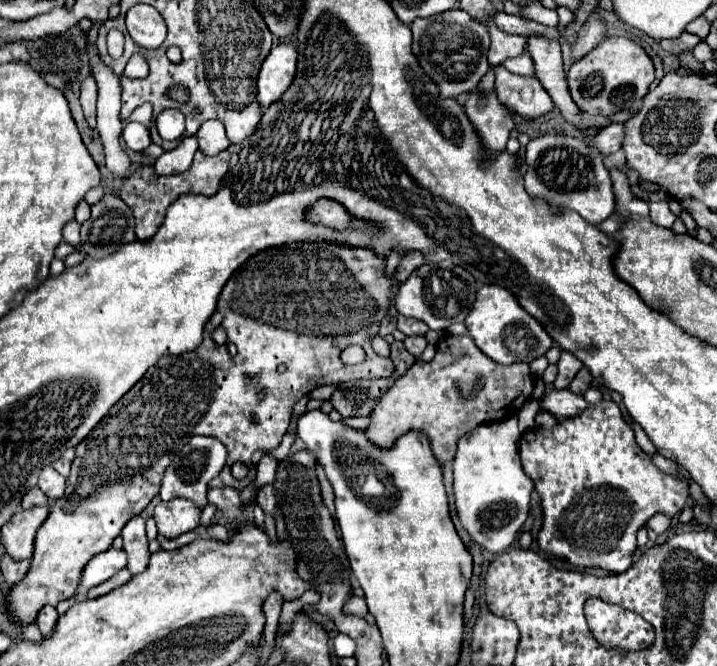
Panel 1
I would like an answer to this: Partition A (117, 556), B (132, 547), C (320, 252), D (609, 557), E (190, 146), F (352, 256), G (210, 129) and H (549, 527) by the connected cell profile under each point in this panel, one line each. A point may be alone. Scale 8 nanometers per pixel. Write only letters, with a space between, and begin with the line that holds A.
A
B
C F
D H
E
G

